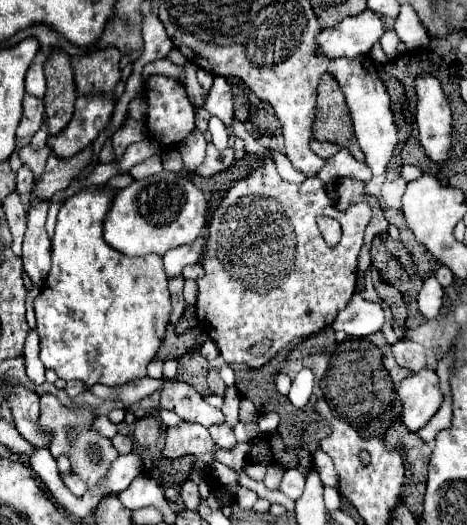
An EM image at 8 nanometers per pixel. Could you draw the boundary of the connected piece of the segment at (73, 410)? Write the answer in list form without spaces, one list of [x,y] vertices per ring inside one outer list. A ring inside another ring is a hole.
[[[42,394],[40,396],[40,416],[36,420],[36,426],[50,434],[50,442],[48,442],[48,450],[54,458],[58,456],[68,456],[72,472],[78,474],[80,480],[84,480],[88,484],[88,488],[96,486],[104,474],[108,474],[110,464],[118,458],[116,448],[112,446],[112,442],[108,438],[104,438],[100,432],[96,432],[92,428],[96,420],[96,414],[90,406],[86,404],[72,404],[72,406],[64,406],[54,394]],[[70,432],[76,432],[76,436],[72,436]]]

